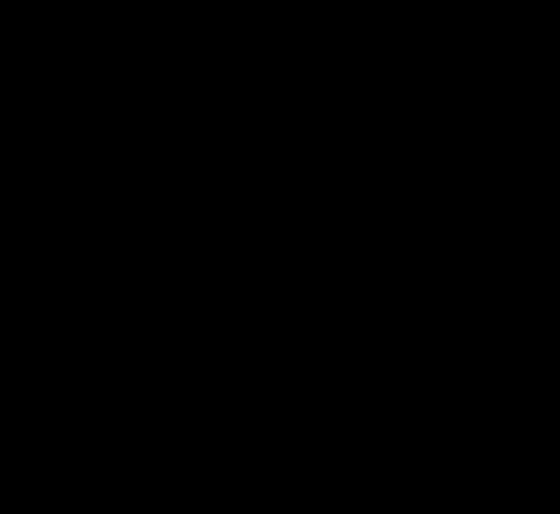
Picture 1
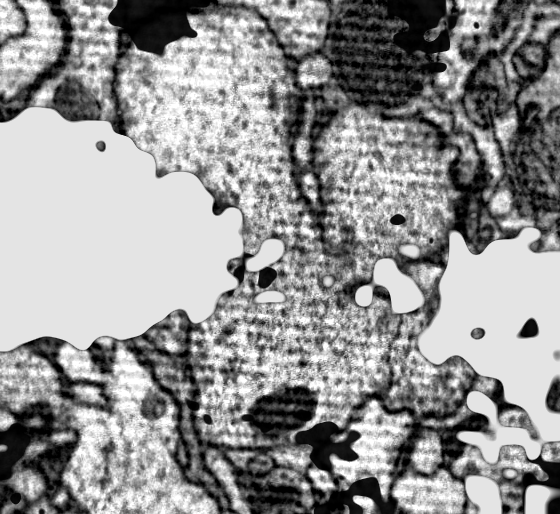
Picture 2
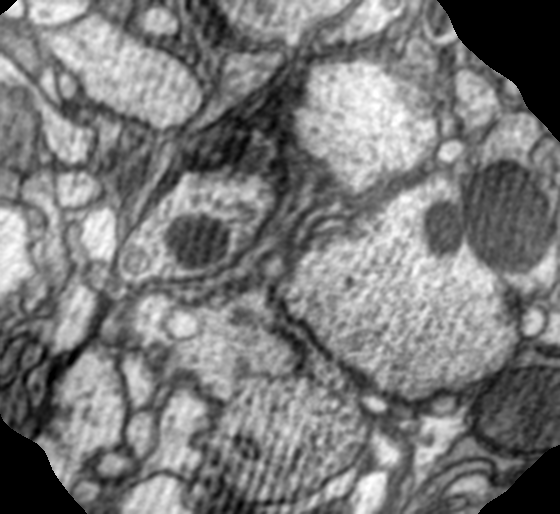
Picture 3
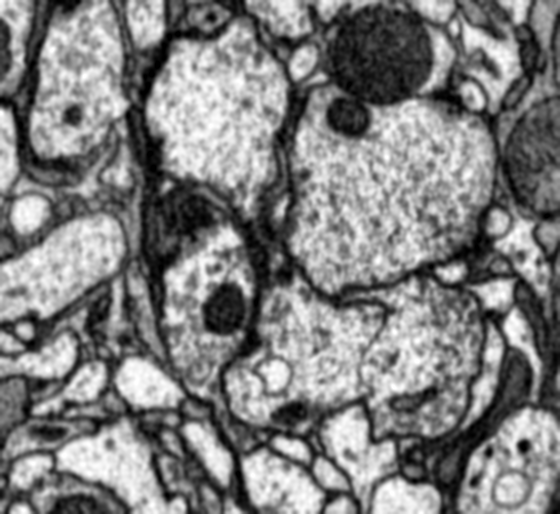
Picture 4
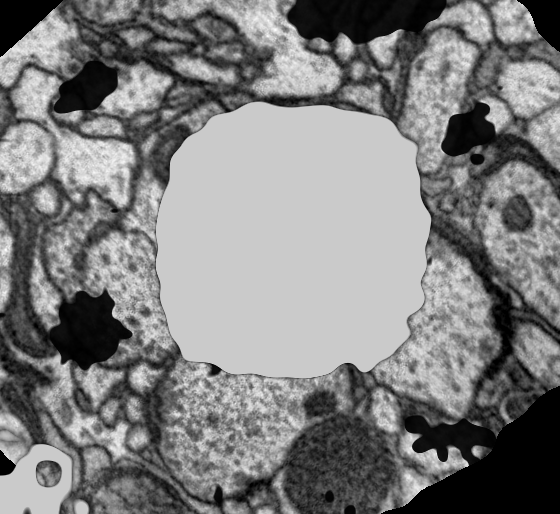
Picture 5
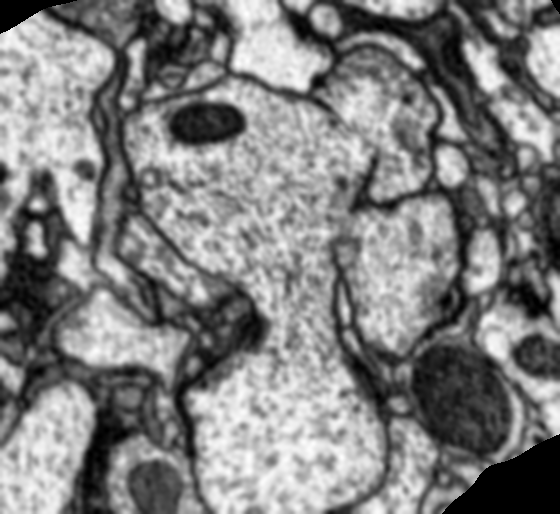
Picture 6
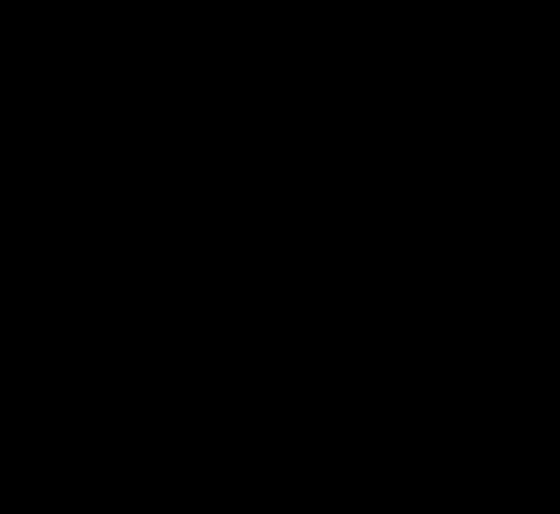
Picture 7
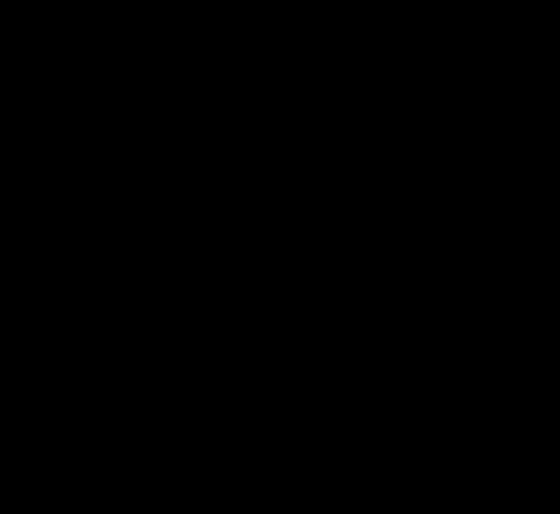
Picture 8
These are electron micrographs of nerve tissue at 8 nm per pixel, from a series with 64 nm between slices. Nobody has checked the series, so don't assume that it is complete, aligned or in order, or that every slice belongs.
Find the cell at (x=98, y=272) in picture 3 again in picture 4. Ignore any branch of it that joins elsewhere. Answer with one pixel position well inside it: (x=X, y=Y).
(x=190, y=410)

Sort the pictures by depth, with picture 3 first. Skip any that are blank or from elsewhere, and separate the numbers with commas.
3, 4, 5, 2, 6

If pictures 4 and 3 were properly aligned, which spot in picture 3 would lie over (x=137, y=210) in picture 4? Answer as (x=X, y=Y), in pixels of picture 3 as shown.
(x=222, y=111)

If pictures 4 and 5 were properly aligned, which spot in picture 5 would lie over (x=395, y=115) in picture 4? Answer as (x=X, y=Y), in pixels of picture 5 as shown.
(x=285, y=440)

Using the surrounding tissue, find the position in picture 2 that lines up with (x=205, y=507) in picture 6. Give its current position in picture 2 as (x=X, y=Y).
(x=111, y=70)

